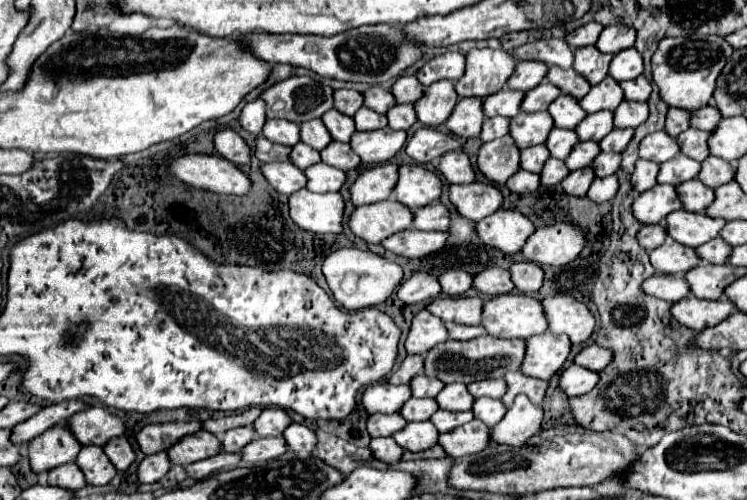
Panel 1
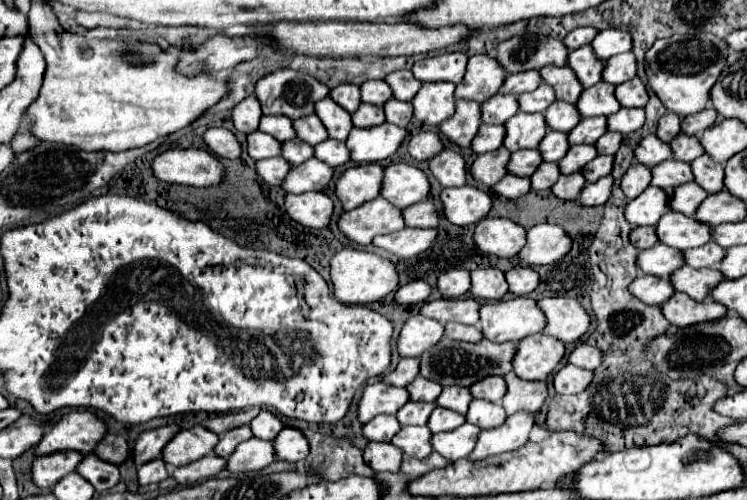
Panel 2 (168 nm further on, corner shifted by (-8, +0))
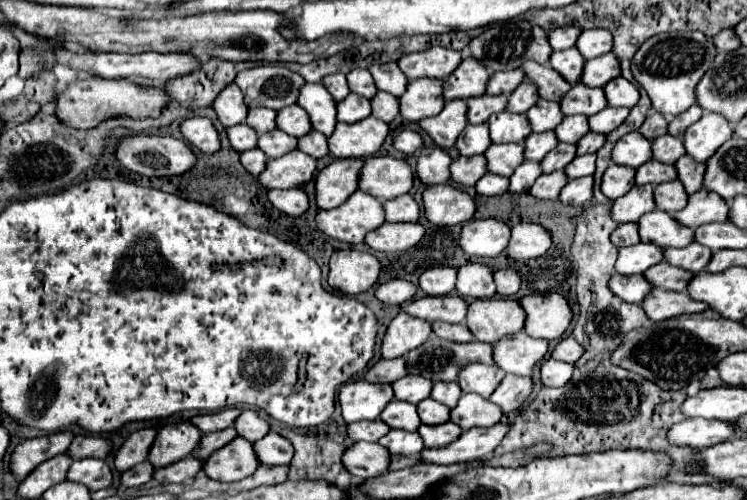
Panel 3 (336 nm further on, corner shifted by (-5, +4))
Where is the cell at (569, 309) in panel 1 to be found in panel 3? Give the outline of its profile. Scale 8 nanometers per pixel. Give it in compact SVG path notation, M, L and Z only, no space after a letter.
M559 293L527 295L519 303L527 313L525 331L535 339L559 339L573 321L571 305Z

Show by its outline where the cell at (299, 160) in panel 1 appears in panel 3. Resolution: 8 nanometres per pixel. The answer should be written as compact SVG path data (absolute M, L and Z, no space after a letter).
M269 131L265 135L259 137L259 145L257 145L267 157L281 157L287 155L289 151L297 149L297 137L285 135L283 131Z

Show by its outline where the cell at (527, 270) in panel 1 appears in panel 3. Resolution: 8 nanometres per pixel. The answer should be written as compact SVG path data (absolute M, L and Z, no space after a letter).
M507 267L507 269L495 271L495 283L497 283L497 293L501 297L509 297L509 295L515 295L519 291L521 277L515 269Z

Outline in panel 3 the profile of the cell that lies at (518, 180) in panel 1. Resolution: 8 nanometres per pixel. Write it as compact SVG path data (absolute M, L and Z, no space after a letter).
M487 173L485 177L481 177L477 181L475 189L481 195L503 195L503 193L509 191L509 179L507 177L501 177L501 175Z

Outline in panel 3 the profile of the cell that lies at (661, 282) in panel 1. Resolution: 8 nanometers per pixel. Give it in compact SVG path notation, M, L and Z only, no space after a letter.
M613 275L613 279L609 281L609 289L625 299L627 303L643 303L645 295L649 295L649 291L653 289L653 285L645 279L645 275Z

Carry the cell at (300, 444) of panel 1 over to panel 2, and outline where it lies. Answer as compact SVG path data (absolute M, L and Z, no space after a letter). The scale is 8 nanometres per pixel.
M284 427L274 439L274 453L278 459L288 463L304 461L308 455L308 441L298 429Z

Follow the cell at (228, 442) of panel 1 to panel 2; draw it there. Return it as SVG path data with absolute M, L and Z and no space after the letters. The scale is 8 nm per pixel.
M248 425L236 427L236 429L232 429L232 431L226 431L226 433L220 437L218 445L214 447L214 453L220 455L222 459L228 459L228 457L232 455L232 451L234 451L242 441L246 441L246 439L250 439L250 437L252 437L252 431L250 431Z

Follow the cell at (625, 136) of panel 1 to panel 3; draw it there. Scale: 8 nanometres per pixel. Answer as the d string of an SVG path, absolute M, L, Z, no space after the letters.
M589 131L585 137L581 137L581 141L577 143L577 155L585 155L585 153L597 153L603 143L607 141L607 135L601 133L593 133Z

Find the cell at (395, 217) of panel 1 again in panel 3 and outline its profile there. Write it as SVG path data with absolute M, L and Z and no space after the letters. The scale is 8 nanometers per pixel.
M355 191L341 207L317 211L319 231L351 245L363 243L365 235L385 223L385 209L379 199Z

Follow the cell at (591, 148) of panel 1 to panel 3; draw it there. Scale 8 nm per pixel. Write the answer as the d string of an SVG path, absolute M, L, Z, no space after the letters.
M559 143L559 147L555 147L553 151L549 151L549 155L545 155L545 159L541 161L543 173L559 171L559 169L567 167L575 157L577 157L577 147L575 145Z

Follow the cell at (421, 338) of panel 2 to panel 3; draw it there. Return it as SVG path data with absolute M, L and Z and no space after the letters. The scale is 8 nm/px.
M399 313L391 323L389 329L383 337L381 345L381 357L383 359L393 359L393 357L403 357L411 349L423 345L433 333L431 321L411 317L407 313Z

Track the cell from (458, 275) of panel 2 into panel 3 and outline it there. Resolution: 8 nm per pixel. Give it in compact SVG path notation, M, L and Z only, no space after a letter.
M433 267L419 277L419 287L427 295L449 295L455 291L455 283L457 269L453 267Z

